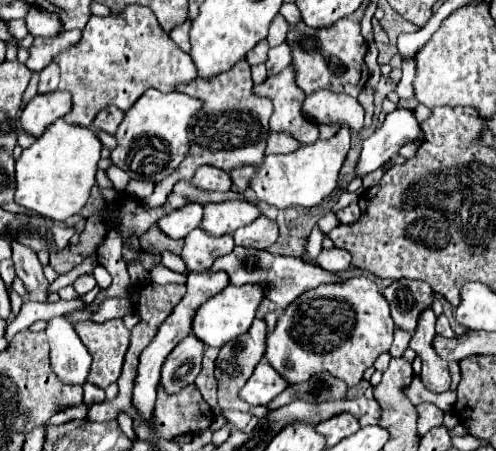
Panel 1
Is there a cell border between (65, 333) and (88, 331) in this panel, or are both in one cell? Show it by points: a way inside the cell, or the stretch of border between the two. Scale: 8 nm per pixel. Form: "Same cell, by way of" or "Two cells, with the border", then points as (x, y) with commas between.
Two cells, with the border (74, 325), (75, 332), (77, 332), (81, 342), (85, 344), (89, 354), (92, 356), (92, 364), (87, 382)

